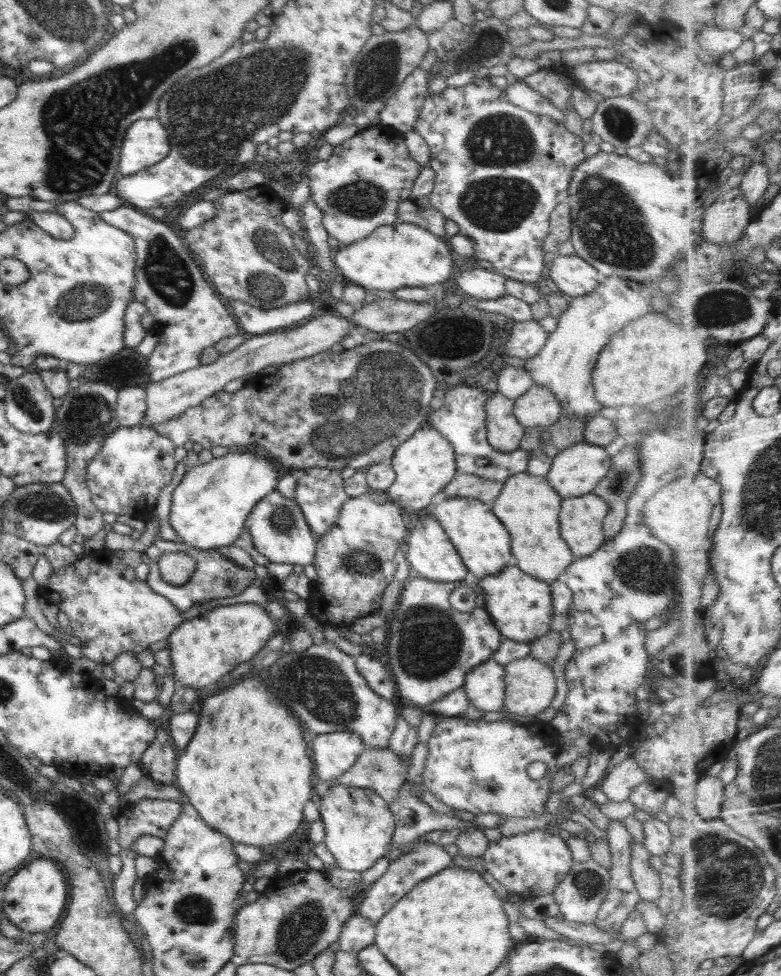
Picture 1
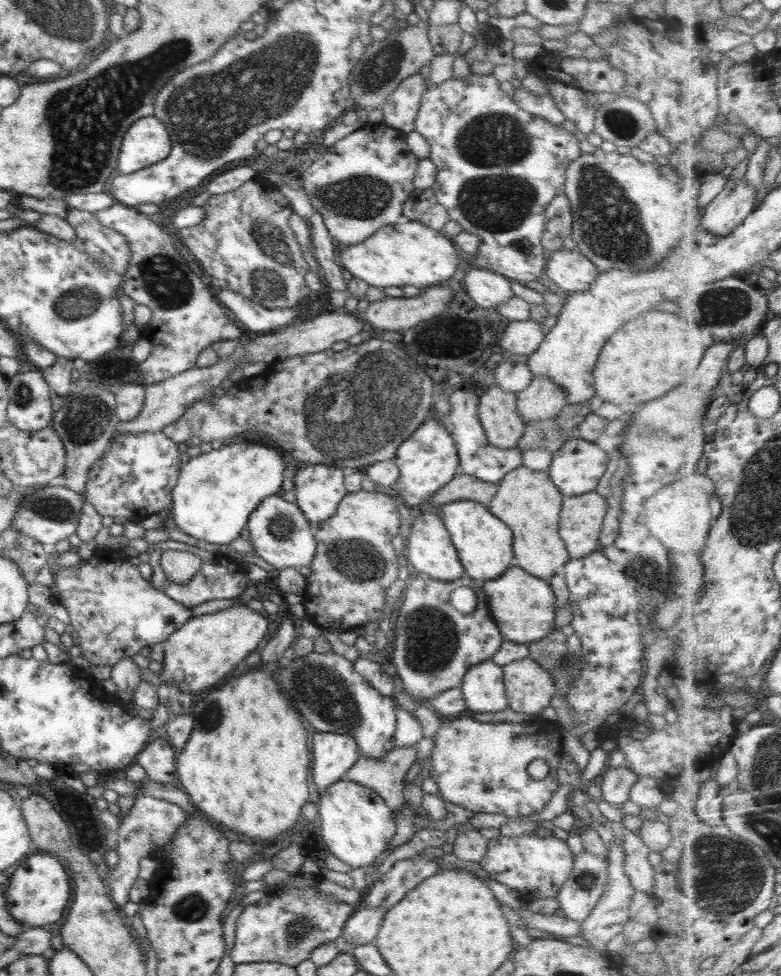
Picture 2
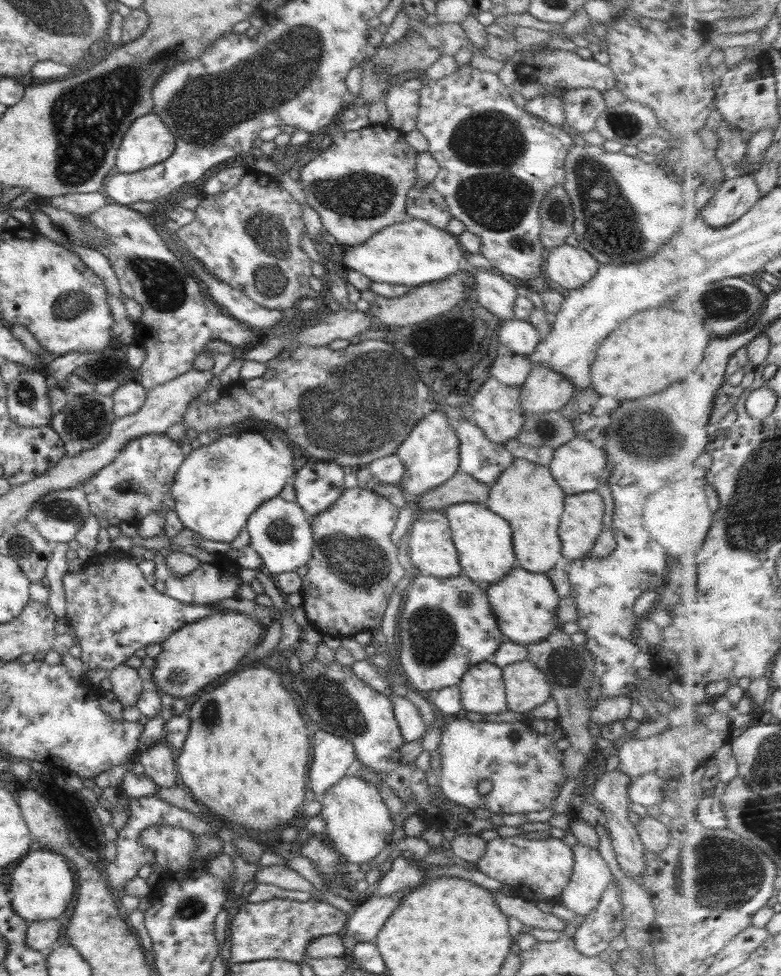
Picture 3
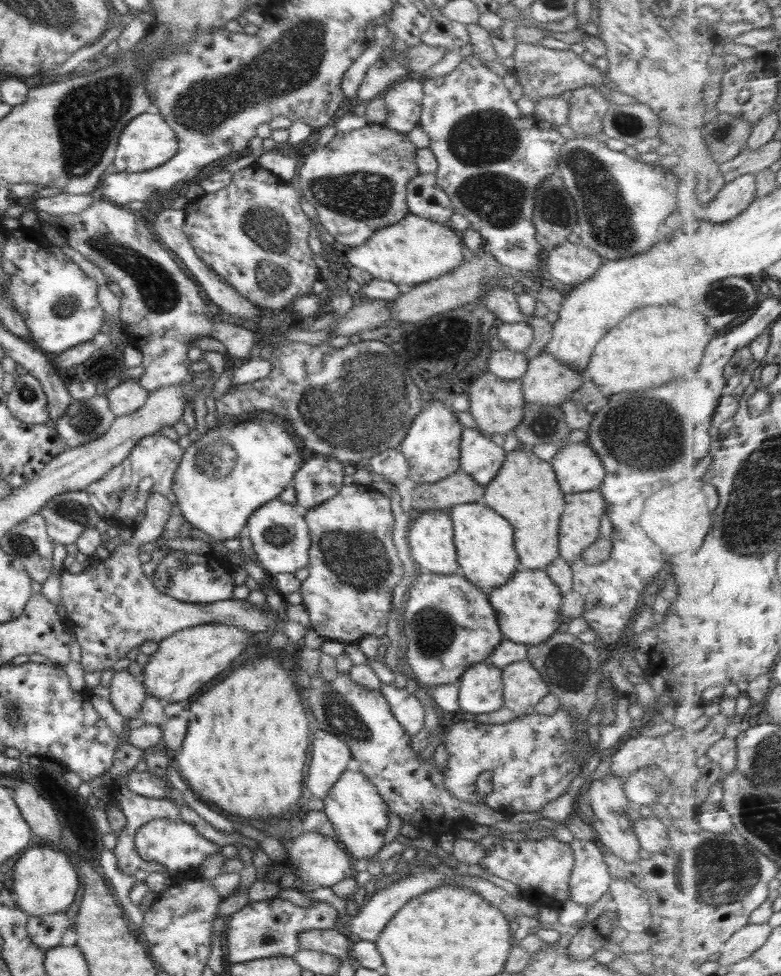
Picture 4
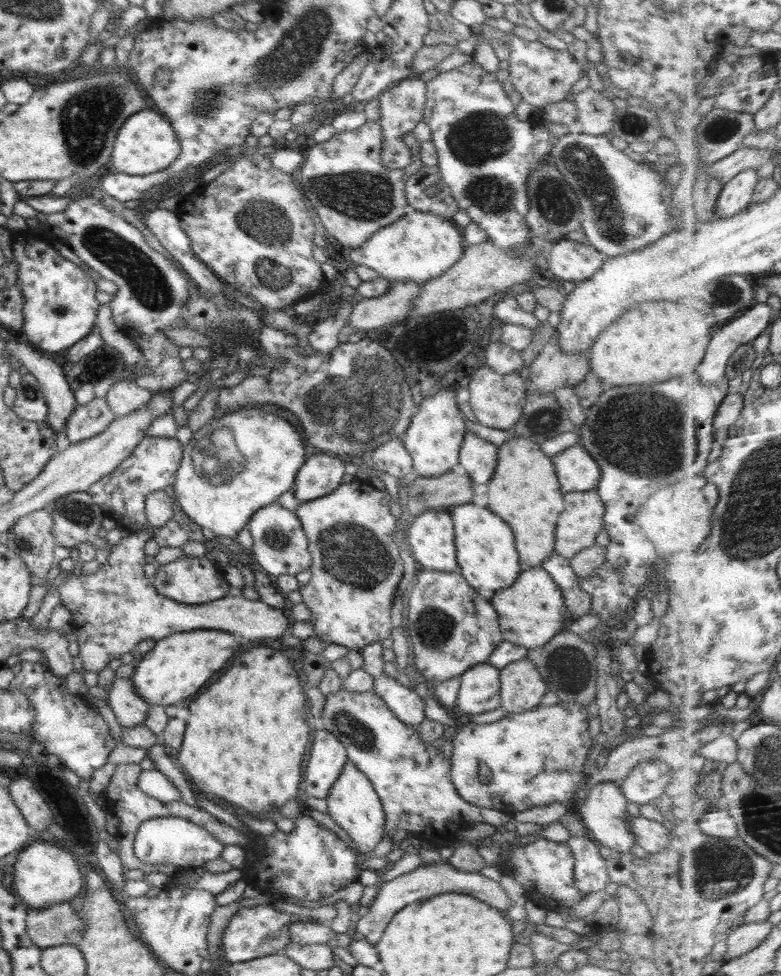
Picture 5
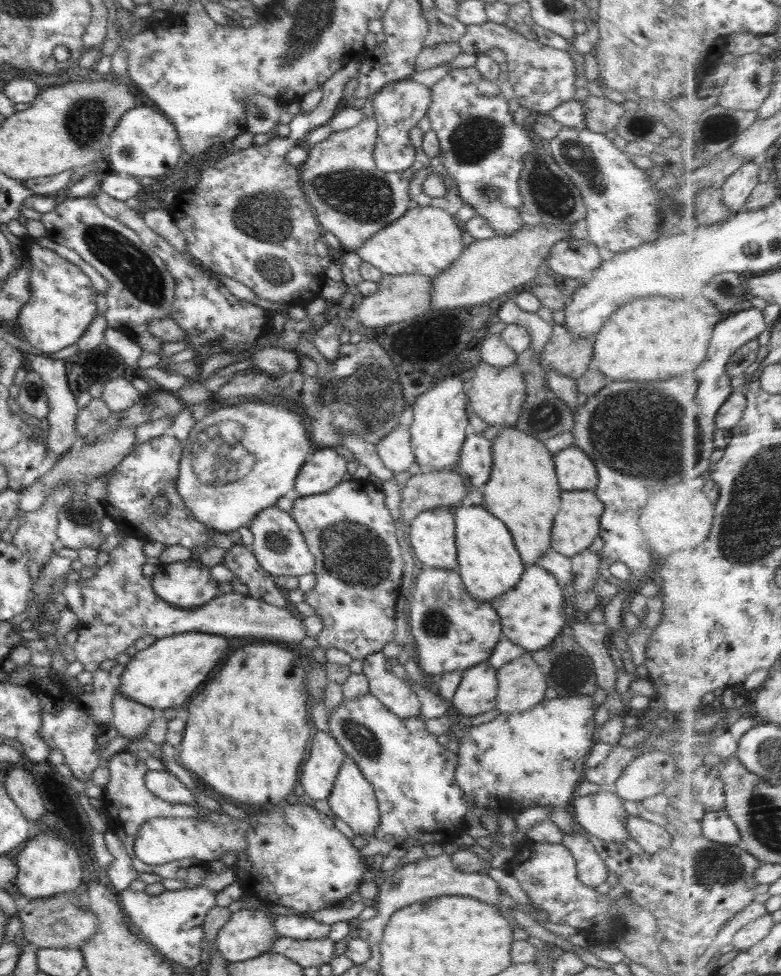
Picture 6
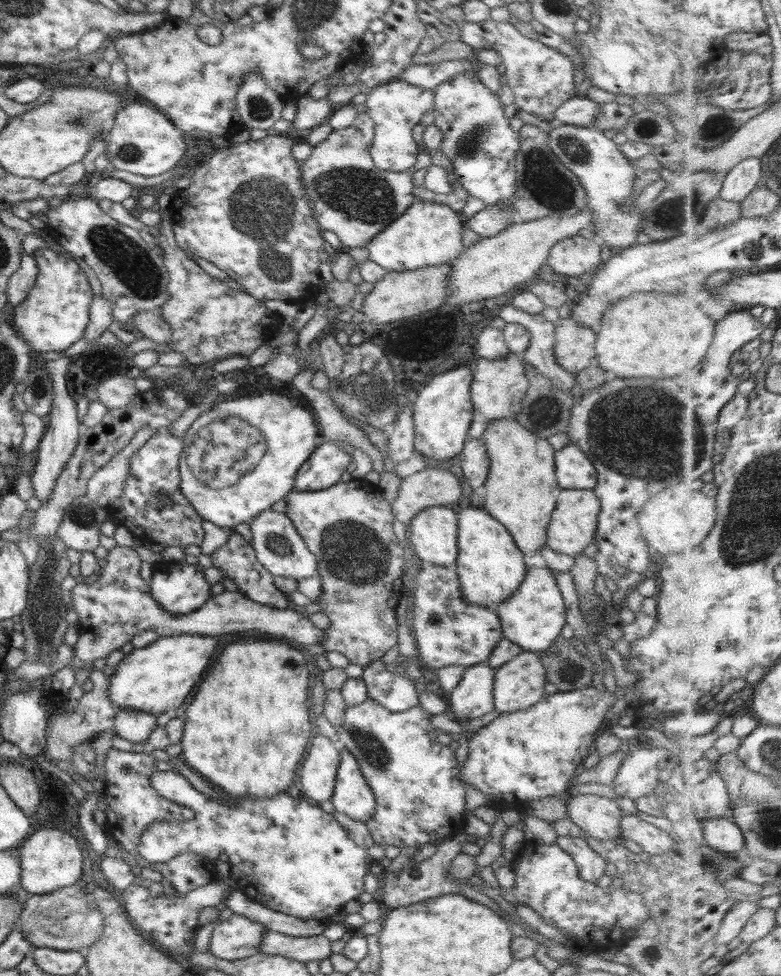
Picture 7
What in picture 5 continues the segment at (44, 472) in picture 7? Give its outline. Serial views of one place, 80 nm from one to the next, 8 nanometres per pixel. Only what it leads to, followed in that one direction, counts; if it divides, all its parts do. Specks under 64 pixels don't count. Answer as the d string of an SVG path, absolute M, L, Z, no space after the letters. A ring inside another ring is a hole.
M15 335L10 339L10 344L6 346L7 354L15 356L22 362L22 370L30 373L37 378L40 384L40 390L45 397L45 403L48 407L47 420L48 426L60 435L60 432L64 433L66 428L67 418L70 418L71 412L77 407L77 403L74 400L74 394L66 381L64 373L62 373L62 365L56 363L53 359L47 358L42 353L42 350L32 347L20 336Z

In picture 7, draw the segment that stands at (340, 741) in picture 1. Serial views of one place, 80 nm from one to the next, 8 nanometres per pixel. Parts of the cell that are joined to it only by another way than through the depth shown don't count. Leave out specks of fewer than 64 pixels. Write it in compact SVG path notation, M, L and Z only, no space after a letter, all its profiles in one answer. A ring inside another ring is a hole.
M317 733L308 750L308 758L300 768L302 797L315 804L331 800L340 766L340 747Z

